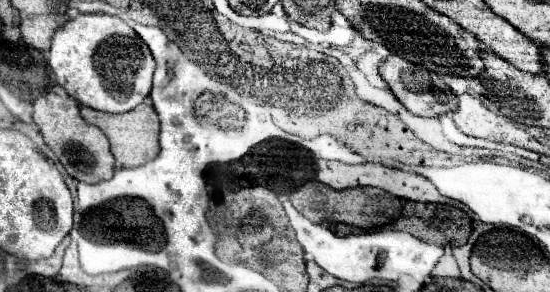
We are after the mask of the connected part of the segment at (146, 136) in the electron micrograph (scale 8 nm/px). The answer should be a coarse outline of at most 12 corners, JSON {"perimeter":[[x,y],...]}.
{"perimeter":[[151,104],[127,114],[81,106],[81,116],[111,142],[121,168],[159,154]]}

